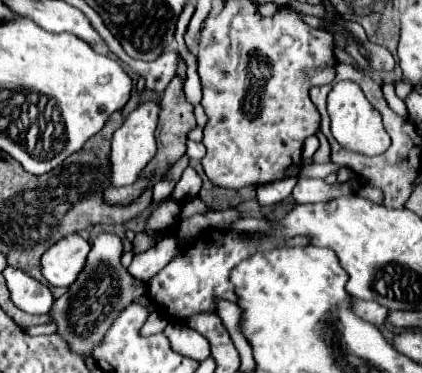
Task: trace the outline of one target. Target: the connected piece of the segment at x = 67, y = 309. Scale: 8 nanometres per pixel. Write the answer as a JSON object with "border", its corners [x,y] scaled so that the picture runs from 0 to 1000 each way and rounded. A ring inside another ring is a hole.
{"border":[[[232,625],[209,678],[199,727],[190,727],[180,759],[161,769],[161,786],[133,802],[123,818],[118,845],[137,871],[133,893],[161,920],[161,930],[171,930],[171,941],[180,941],[194,957],[218,952],[218,930],[227,930],[227,920],[242,920],[256,877],[265,871],[265,855],[275,855],[275,845],[284,845],[294,823],[303,823],[346,786],[346,759],[313,743],[303,721],[289,716],[284,705],[289,673],[294,673],[289,641],[275,625]],[[185,882],[218,887],[209,898],[190,898]]]}

